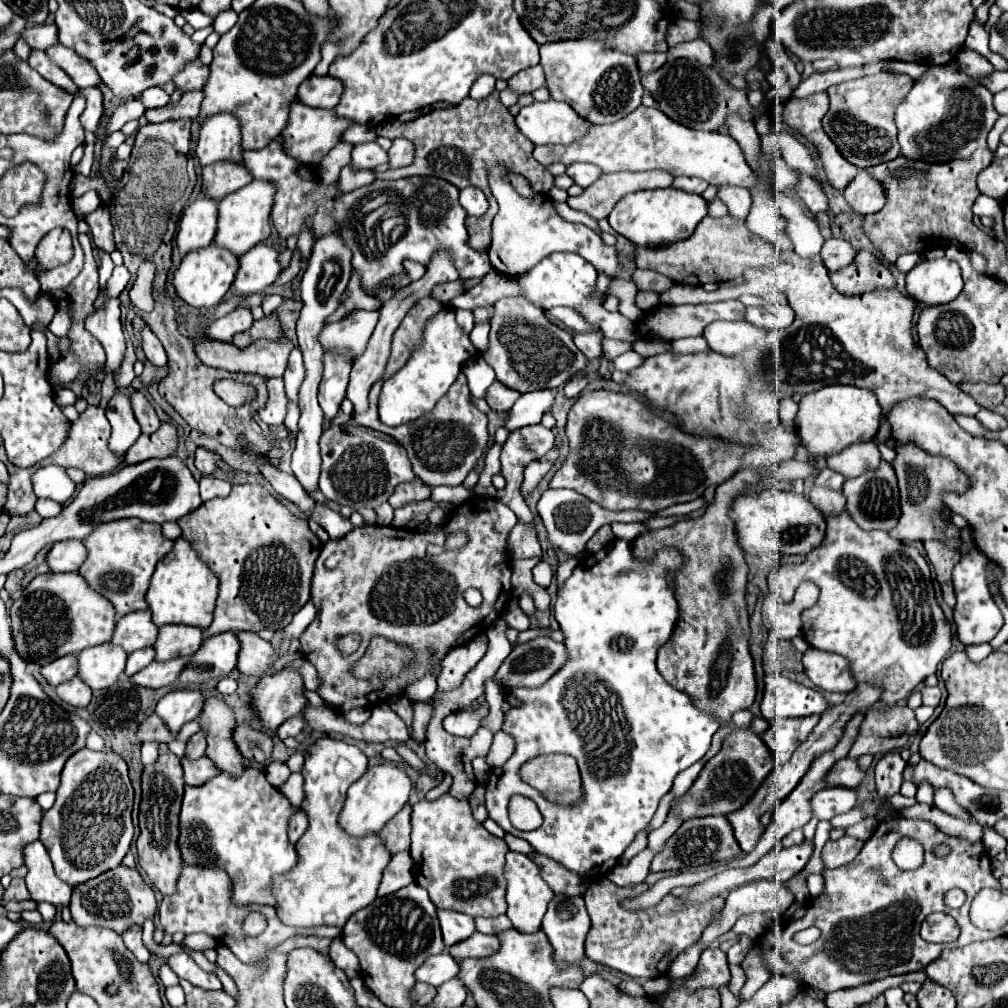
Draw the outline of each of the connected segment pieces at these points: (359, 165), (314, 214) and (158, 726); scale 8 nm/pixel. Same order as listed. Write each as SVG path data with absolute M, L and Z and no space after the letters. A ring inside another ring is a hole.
M375 141L355 145L351 159L351 165L355 169L375 169L379 163L388 163L388 155Z
M273 139L267 147L259 151L243 153L245 167L253 173L255 179L267 179L275 183L277 195L271 211L271 219L281 239L299 237L303 227L307 227L307 217L311 217L311 233L315 239L339 231L343 241L353 253L353 269L359 273L361 287L367 293L373 293L381 283L389 281L405 273L403 261L429 263L435 251L447 251L459 271L459 279L485 277L491 271L491 261L487 253L479 253L469 247L469 235L465 231L465 209L459 205L459 189L443 179L435 177L407 177L397 181L379 181L375 179L371 185L361 189L341 193L337 183L323 185L317 175L311 179L303 179L299 175L307 165L287 155L281 139ZM385 217L403 217L405 233L397 243L387 243L385 237L379 237L379 223ZM341 227L341 229L337 229Z
M155 713L139 725L137 737L139 741L159 741L159 743L161 741L171 743L173 739L177 739L177 735L171 735L171 731L167 731L167 725Z

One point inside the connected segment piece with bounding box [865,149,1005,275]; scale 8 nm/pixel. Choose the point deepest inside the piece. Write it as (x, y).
(928, 204)

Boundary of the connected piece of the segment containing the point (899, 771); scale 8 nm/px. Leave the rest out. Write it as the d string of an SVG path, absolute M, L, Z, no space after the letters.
M891 751L883 759L879 759L875 767L875 783L877 791L883 797L889 797L899 791L903 781L903 771L905 761L900 755L900 751Z

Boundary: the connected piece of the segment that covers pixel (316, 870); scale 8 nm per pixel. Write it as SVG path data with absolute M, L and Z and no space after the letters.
M321 737L311 745L301 745L297 739L285 739L285 745L297 749L305 757L301 771L305 779L305 799L301 809L309 815L309 827L295 843L299 863L291 873L275 877L273 881L279 917L293 927L343 927L355 911L367 907L377 897L383 869L391 861L391 853L379 835L351 837L339 825L347 789L367 771L367 757L355 745L331 737Z

